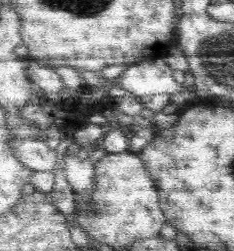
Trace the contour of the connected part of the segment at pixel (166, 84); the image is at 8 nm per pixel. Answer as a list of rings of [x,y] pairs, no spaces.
[[[163,58],[130,64],[119,76],[120,87],[126,89],[127,94],[140,97],[157,93],[171,94],[171,101],[182,109],[197,97],[197,87],[193,85],[186,89],[174,80],[172,70]]]

